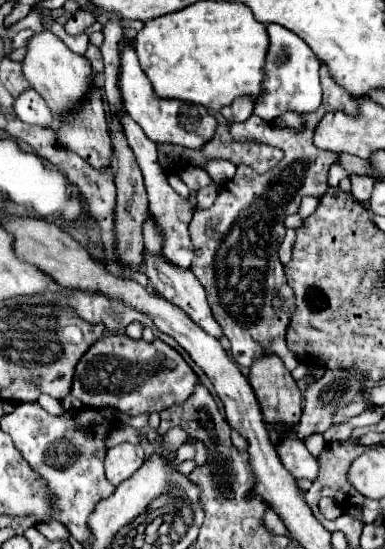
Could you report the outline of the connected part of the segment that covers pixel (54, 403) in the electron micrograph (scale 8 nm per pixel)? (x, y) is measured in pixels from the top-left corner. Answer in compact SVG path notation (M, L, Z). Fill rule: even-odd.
M40 394L40 398L38 398L38 404L46 410L46 412L50 412L50 414L60 414L62 412L62 406L60 406L60 402L56 400L56 398L52 398L52 396L46 396L46 394Z

